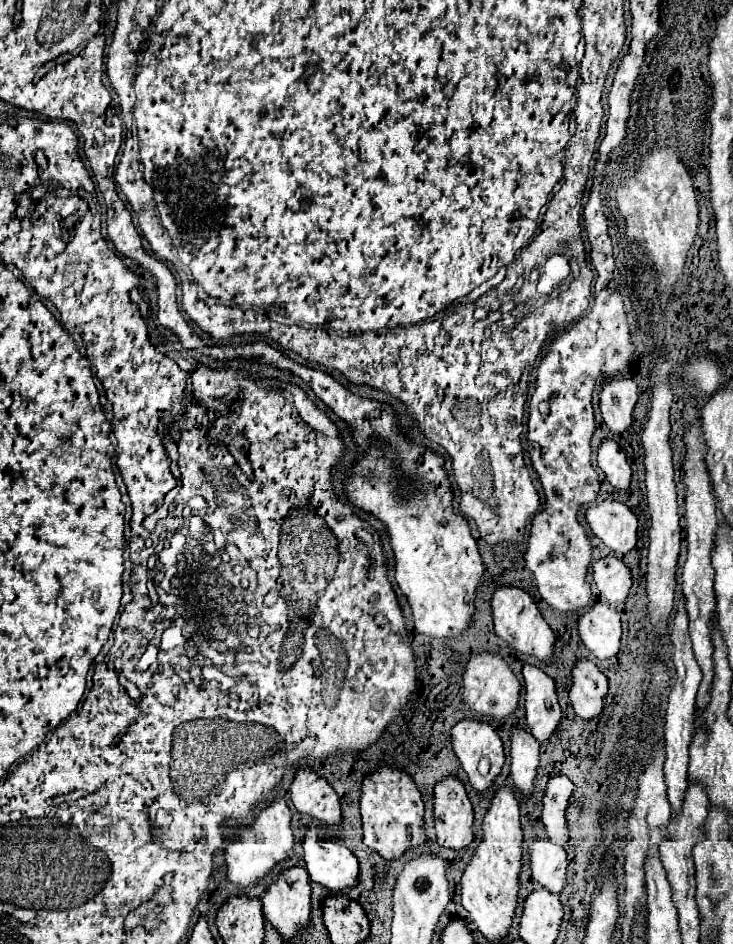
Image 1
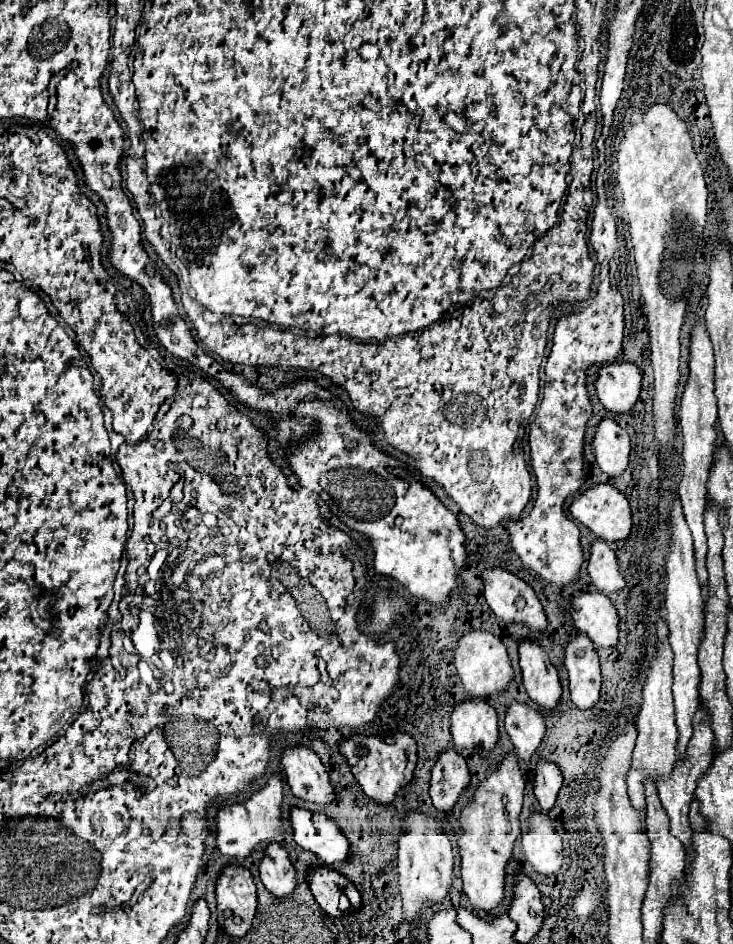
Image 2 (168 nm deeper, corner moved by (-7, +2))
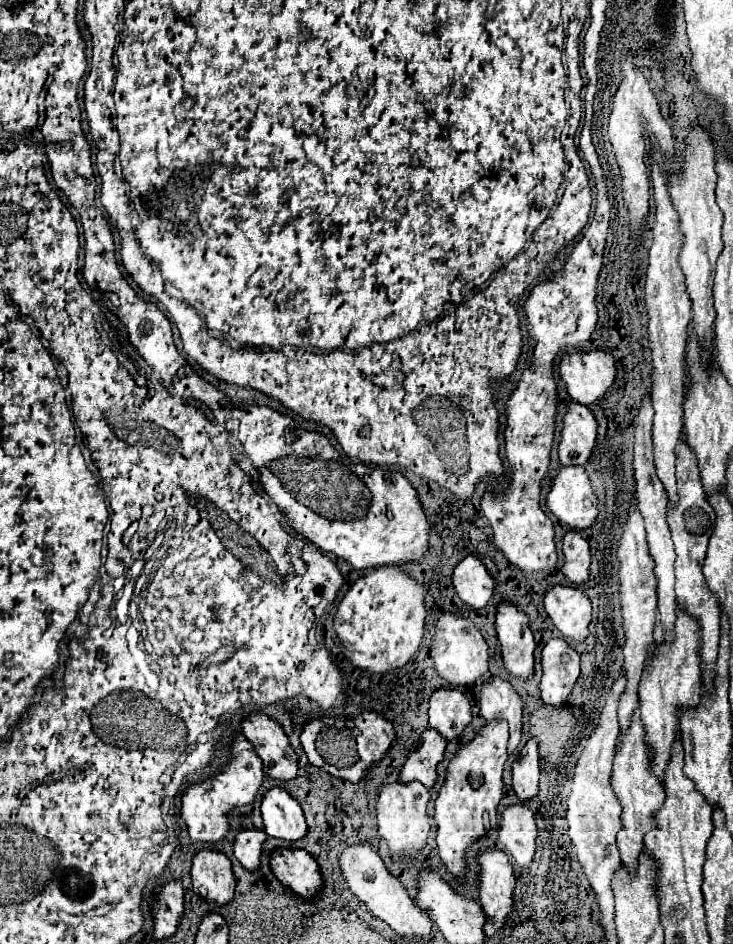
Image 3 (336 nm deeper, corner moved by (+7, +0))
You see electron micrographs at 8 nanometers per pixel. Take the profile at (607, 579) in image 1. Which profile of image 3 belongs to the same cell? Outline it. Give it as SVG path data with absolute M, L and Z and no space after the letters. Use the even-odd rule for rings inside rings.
M569 531L563 539L563 575L577 585L583 585L589 581L589 565L591 565L591 551L589 543L579 531Z

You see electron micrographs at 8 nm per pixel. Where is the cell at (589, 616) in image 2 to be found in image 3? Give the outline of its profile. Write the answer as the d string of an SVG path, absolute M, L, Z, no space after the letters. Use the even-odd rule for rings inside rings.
M563 585L551 587L545 593L545 611L567 639L581 643L589 637L591 601L583 591Z

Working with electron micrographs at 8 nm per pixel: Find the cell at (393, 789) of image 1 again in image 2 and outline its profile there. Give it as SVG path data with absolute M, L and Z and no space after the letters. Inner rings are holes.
M361 733L345 737L337 745L339 745L339 753L347 759L351 773L359 781L365 795L383 805L391 803L397 797L397 791L403 785L409 785L413 779L413 771L417 763L417 747L415 747L415 739L407 733L397 733L393 745L383 743L375 735L361 735Z

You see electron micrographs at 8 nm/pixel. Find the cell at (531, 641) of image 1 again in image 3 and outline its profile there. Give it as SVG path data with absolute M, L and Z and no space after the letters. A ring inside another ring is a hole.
M469 555L453 571L453 585L457 595L471 607L483 609L495 591L495 577L485 569L485 565Z

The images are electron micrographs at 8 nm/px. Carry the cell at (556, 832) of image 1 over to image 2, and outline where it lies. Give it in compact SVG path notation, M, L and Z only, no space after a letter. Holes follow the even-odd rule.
M539 761L535 769L535 781L533 781L533 793L539 801L539 805L549 811L557 799L559 789L563 787L563 775L561 771L549 763L549 761Z

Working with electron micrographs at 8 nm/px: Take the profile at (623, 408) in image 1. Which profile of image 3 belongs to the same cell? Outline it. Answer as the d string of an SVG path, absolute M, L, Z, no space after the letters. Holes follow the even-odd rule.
M589 351L565 355L559 369L561 379L573 401L581 405L599 403L613 387L617 369L613 355L607 351Z

